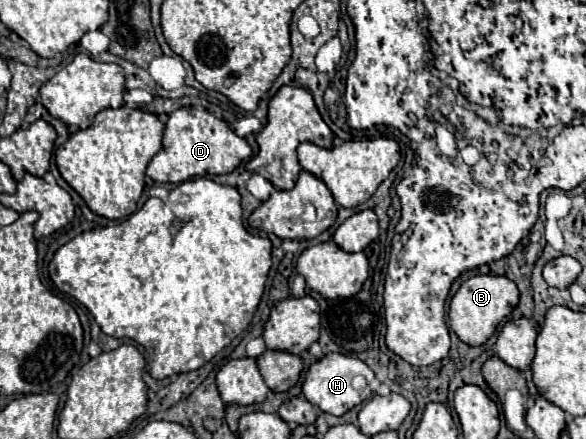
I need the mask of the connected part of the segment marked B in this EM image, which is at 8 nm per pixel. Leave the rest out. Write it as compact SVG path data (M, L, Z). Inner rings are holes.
M476 273L462 281L460 289L450 301L450 327L468 345L482 345L498 327L498 323L512 313L518 303L518 287L506 275Z

